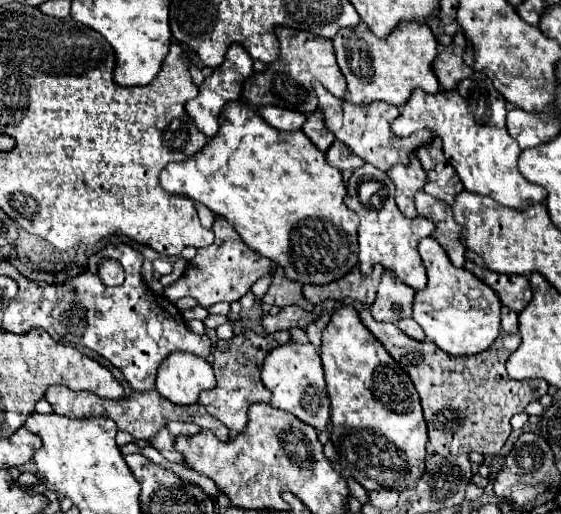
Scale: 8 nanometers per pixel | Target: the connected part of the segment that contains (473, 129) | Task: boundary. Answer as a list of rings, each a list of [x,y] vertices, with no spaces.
[[[474,72],[458,86],[458,90],[428,94],[418,88],[412,92],[402,116],[392,122],[392,132],[400,138],[406,138],[422,128],[432,130],[442,138],[444,154],[468,192],[490,196],[498,204],[514,210],[522,210],[526,202],[544,202],[544,188],[528,182],[518,172],[516,164],[522,150],[506,130],[506,100],[500,96],[500,92],[496,92],[492,80],[488,80],[488,76],[482,72]]]

